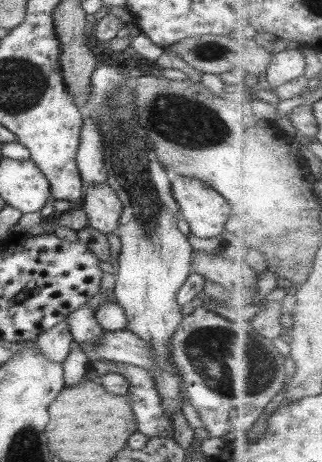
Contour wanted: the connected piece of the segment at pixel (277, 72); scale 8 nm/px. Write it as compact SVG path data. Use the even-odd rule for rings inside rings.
M300 46L296 49L286 48L276 52L270 66L267 68L264 92L267 93L276 86L282 86L290 80L305 76L306 67L305 54L300 50Z

